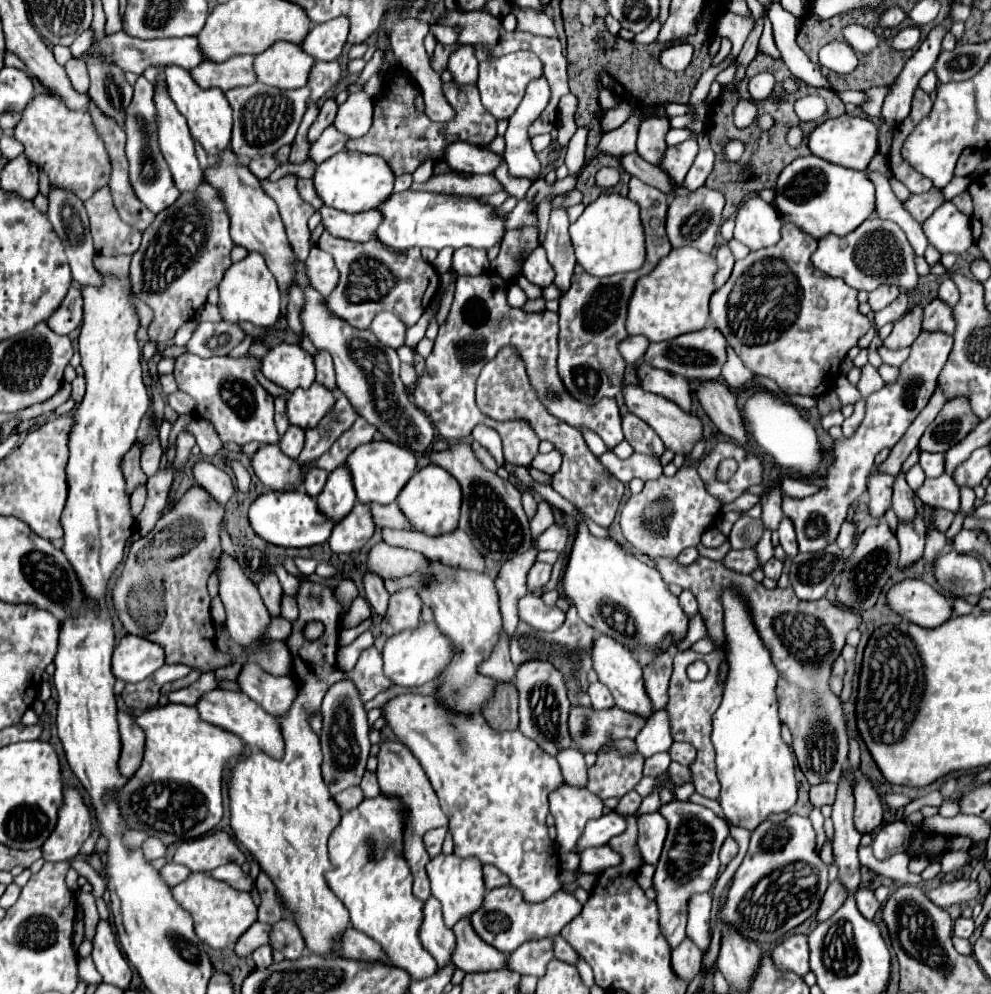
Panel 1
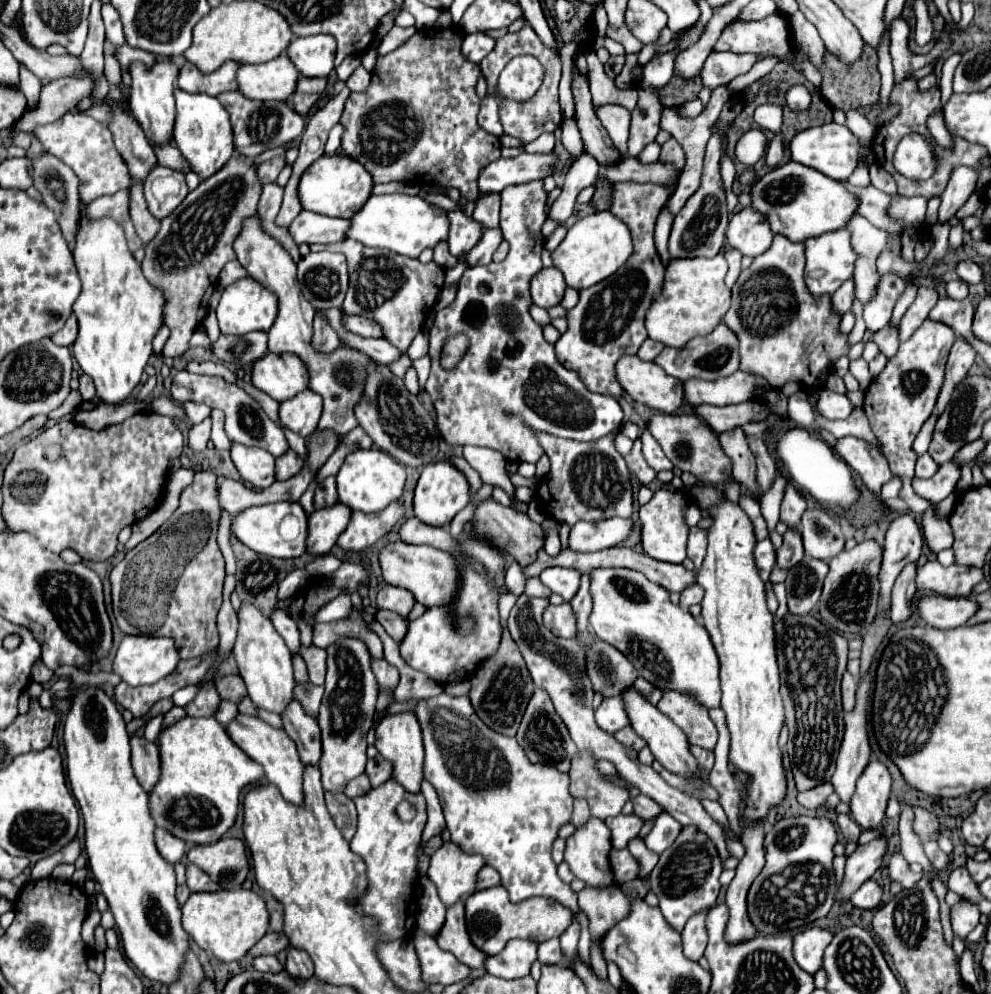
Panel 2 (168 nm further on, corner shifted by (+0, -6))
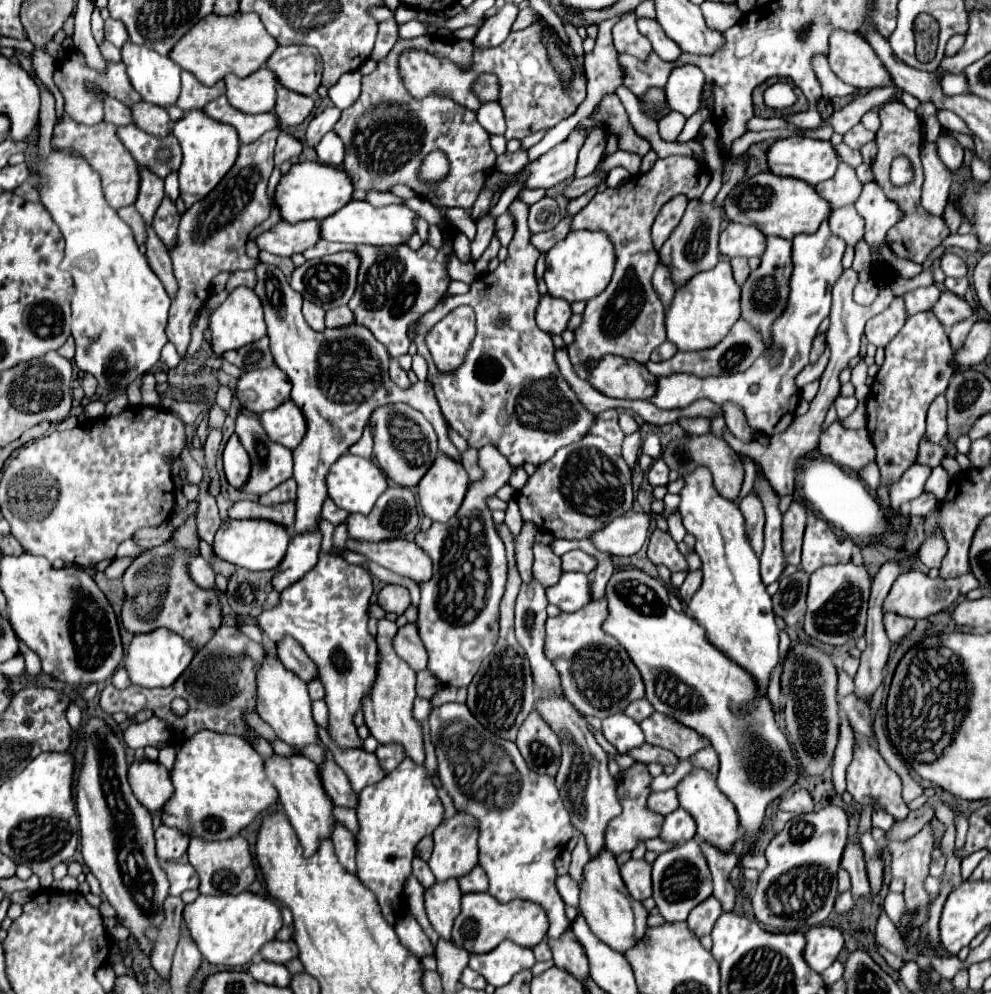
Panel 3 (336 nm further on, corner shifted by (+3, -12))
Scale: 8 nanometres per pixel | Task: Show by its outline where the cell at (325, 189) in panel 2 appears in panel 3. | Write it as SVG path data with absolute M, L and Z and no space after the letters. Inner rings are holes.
M297 162L287 174L281 176L273 194L273 202L279 208L281 220L295 224L311 218L323 220L331 216L335 210L343 208L343 204L351 200L351 194L353 184L351 180L347 180L347 174L341 168L331 168L321 162Z

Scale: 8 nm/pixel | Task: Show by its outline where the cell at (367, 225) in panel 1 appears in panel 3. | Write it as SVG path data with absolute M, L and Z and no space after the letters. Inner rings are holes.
M281 220L267 232L261 232L255 244L259 246L259 250L265 250L277 256L291 256L297 252L305 252L309 246L317 244L317 240L319 240L317 220L307 220L299 224L285 224Z

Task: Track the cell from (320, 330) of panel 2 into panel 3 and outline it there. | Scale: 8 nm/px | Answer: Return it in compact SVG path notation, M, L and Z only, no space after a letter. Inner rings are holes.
M303 300L303 316L307 320L307 324L313 328L313 330L323 330L325 324L323 324L323 316L325 316L325 310L319 308L317 304L313 304L311 300Z

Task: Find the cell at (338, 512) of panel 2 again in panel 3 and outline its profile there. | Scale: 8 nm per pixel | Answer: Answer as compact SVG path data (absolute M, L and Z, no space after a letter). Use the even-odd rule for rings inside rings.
M311 532L307 536L295 536L289 542L285 558L279 562L273 574L273 590L283 592L303 578L315 564L321 550L321 532Z

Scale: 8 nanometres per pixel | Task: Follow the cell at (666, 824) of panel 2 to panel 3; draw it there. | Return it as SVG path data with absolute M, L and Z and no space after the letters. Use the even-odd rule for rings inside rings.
M681 806L671 812L669 816L665 816L665 824L663 824L663 832L661 838L667 842L687 842L695 836L695 820L689 812L685 812Z

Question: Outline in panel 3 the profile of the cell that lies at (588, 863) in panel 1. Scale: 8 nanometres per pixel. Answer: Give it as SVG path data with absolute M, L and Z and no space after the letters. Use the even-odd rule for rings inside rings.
M629 860L623 864L621 878L635 900L645 900L651 896L651 864L645 860Z

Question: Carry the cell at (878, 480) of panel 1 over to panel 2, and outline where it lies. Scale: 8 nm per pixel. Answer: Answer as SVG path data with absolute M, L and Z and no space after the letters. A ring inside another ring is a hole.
M840 438L834 448L842 456L842 460L854 472L858 472L866 488L872 494L880 496L882 486L892 478L886 458L878 450L874 450L868 442L858 438Z

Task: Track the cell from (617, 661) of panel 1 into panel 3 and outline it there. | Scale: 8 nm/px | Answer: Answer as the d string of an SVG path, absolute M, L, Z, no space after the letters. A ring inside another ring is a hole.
M693 770L675 788L679 792L681 806L687 812L691 812L691 816L697 822L697 836L721 852L727 852L727 854L733 852L735 842L741 838L739 818L737 818L733 804L727 800L727 796L723 796L723 792L719 792L719 788L717 788L715 780L709 776L709 772Z

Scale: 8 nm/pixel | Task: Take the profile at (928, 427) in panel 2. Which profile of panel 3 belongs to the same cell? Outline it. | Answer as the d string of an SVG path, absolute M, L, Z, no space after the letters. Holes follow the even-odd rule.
M939 394L927 412L927 438L931 442L939 442L947 434L947 400Z

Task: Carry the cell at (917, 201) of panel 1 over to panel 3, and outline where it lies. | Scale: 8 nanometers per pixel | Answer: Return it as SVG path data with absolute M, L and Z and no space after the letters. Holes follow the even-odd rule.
M839 162L839 168L833 178L817 184L815 190L823 200L829 202L831 208L841 208L843 204L855 204L855 196L859 196L861 182L855 176L855 170L845 162Z

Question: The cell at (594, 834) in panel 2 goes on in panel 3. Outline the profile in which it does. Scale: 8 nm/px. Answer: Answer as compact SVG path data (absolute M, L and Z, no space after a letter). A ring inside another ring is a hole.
M603 850L599 860L589 860L583 872L583 884L581 884L581 912L591 928L591 932L605 942L615 952L625 954L629 948L633 948L639 940L645 938L647 932L647 916L649 912L643 908L643 904L627 892L619 868L615 862L615 856L611 852Z

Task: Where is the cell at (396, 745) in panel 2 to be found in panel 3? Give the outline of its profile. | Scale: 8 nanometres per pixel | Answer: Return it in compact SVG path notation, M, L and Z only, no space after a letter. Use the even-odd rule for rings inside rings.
M380 619L377 626L377 646L379 646L379 670L377 678L371 686L371 692L363 698L363 714L365 724L371 734L379 740L379 744L393 744L399 742L405 746L407 758L423 764L425 750L423 750L423 736L421 736L421 722L413 718L413 700L415 700L415 670L403 662L393 650L393 638L397 634L397 624L393 620Z

